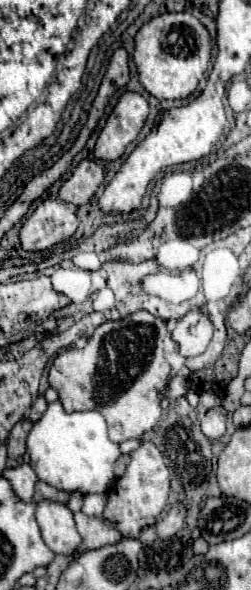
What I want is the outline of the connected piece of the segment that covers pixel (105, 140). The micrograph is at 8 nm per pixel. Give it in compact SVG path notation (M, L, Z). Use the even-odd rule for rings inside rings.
M124 93L96 141L94 157L104 161L120 159L126 147L138 137L148 113L150 105L140 93Z

